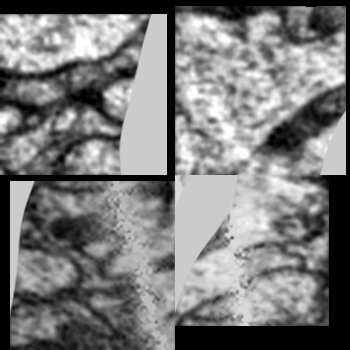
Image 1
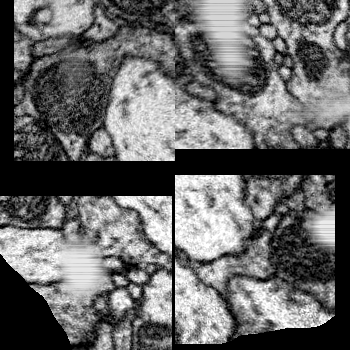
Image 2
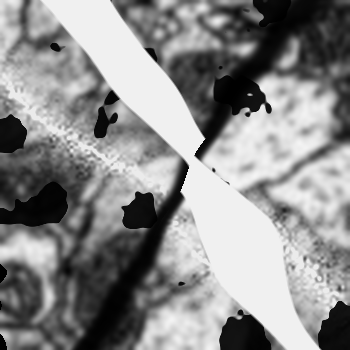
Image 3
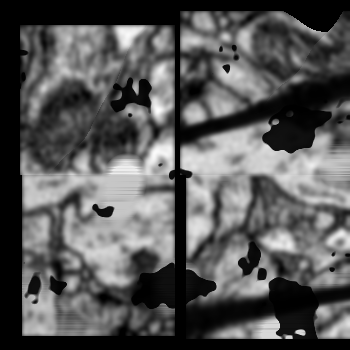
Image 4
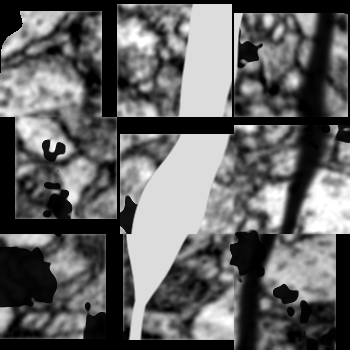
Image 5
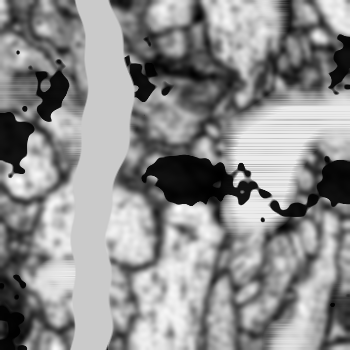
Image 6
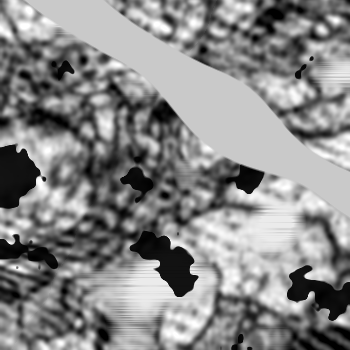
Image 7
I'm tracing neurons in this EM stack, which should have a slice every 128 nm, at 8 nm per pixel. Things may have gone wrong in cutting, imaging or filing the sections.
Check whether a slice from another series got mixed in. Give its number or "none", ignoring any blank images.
1

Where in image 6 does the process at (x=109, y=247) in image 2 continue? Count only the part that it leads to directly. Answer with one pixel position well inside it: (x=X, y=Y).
(x=67, y=132)

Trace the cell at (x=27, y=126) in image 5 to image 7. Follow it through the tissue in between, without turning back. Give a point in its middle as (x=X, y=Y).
(x=28, y=267)

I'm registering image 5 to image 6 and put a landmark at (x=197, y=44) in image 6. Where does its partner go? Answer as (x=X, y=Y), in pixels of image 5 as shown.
(x=111, y=148)

